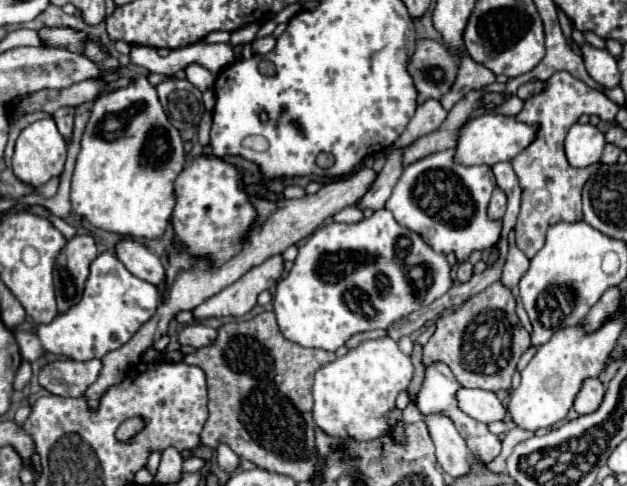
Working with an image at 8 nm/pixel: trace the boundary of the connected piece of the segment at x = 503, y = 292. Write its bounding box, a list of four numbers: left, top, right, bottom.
[423,280,529,390]

